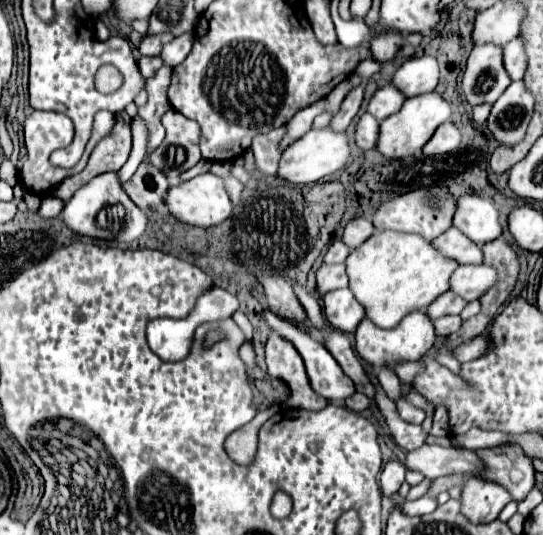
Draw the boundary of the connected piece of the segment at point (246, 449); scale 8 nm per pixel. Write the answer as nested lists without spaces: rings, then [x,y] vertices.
[[[272,406],[272,408],[266,408],[266,410],[258,412],[252,422],[248,422],[246,426],[238,428],[236,432],[232,432],[228,436],[228,440],[226,440],[226,452],[228,452],[228,456],[234,462],[238,462],[238,464],[250,464],[254,460],[256,446],[258,446],[258,430],[270,418],[270,412],[278,412],[278,406]]]

